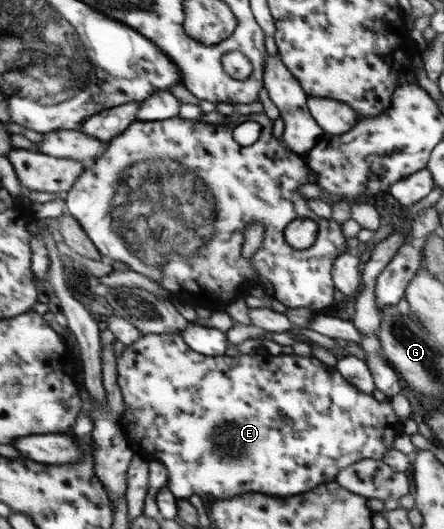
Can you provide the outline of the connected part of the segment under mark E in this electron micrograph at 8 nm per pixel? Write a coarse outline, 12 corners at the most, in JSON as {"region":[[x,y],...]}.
{"region":[[312,354],[115,358],[176,499],[298,495],[393,449]]}

